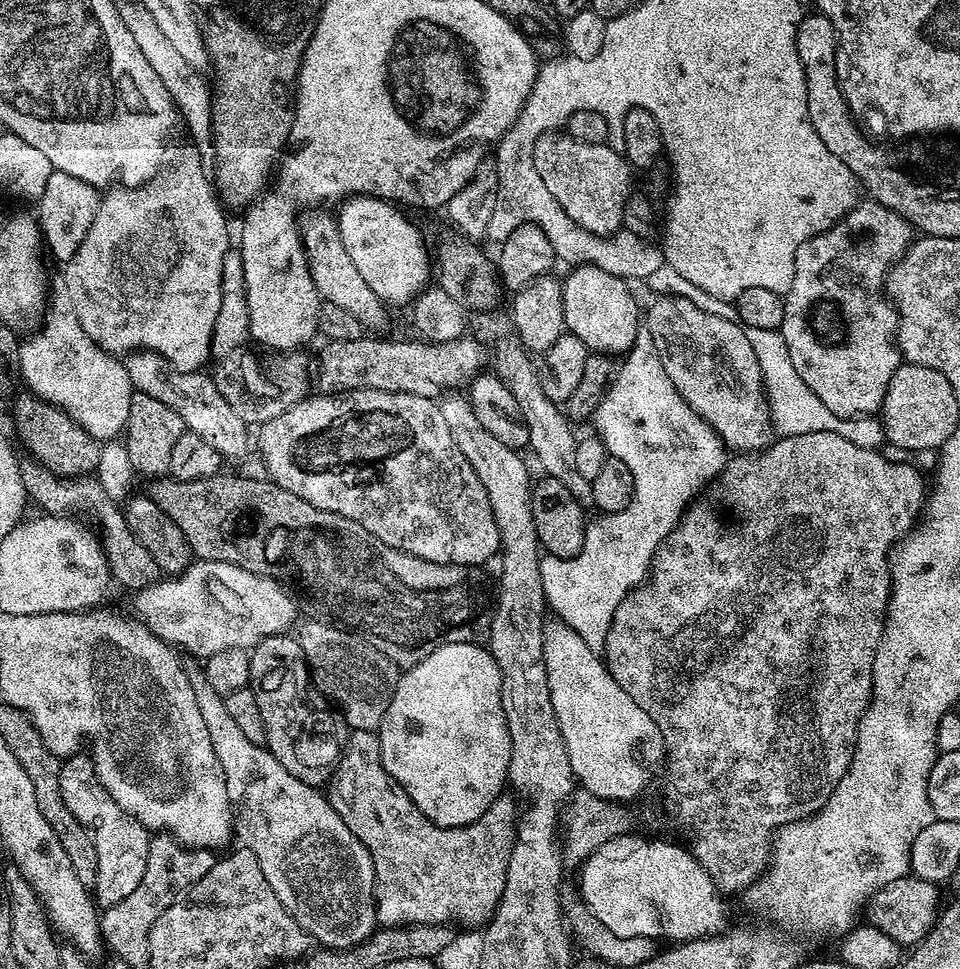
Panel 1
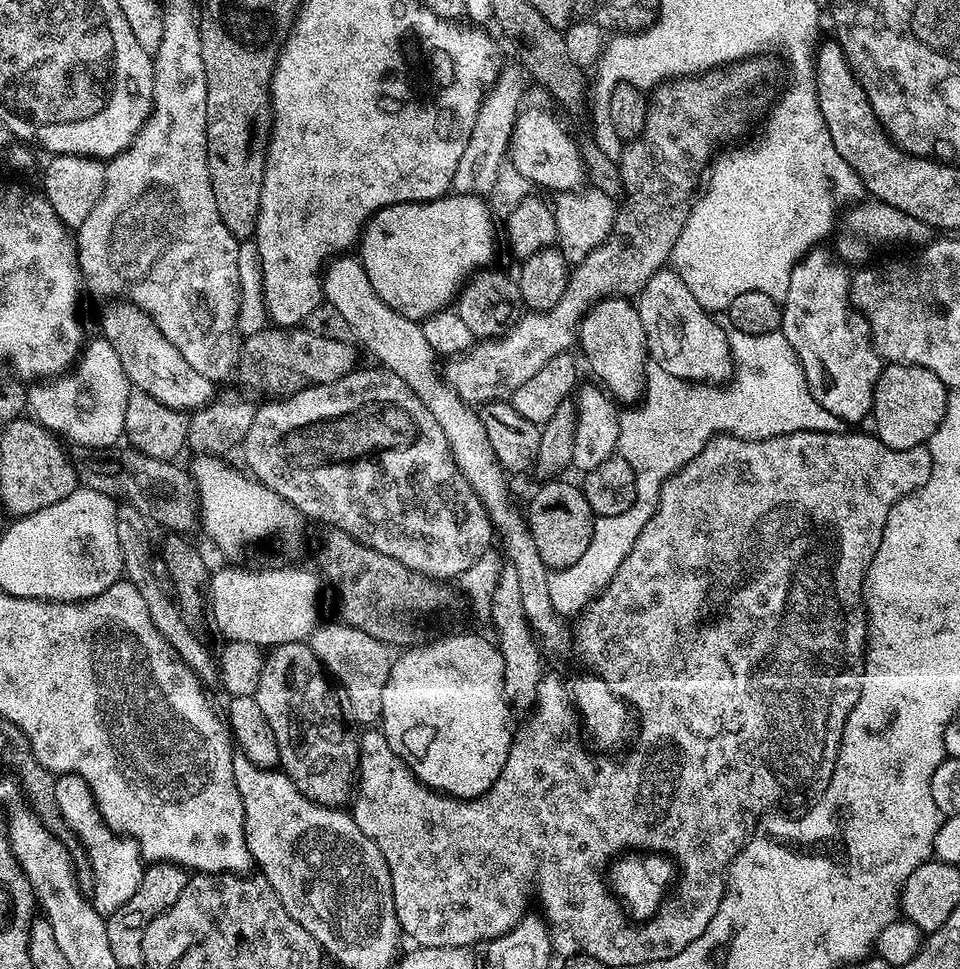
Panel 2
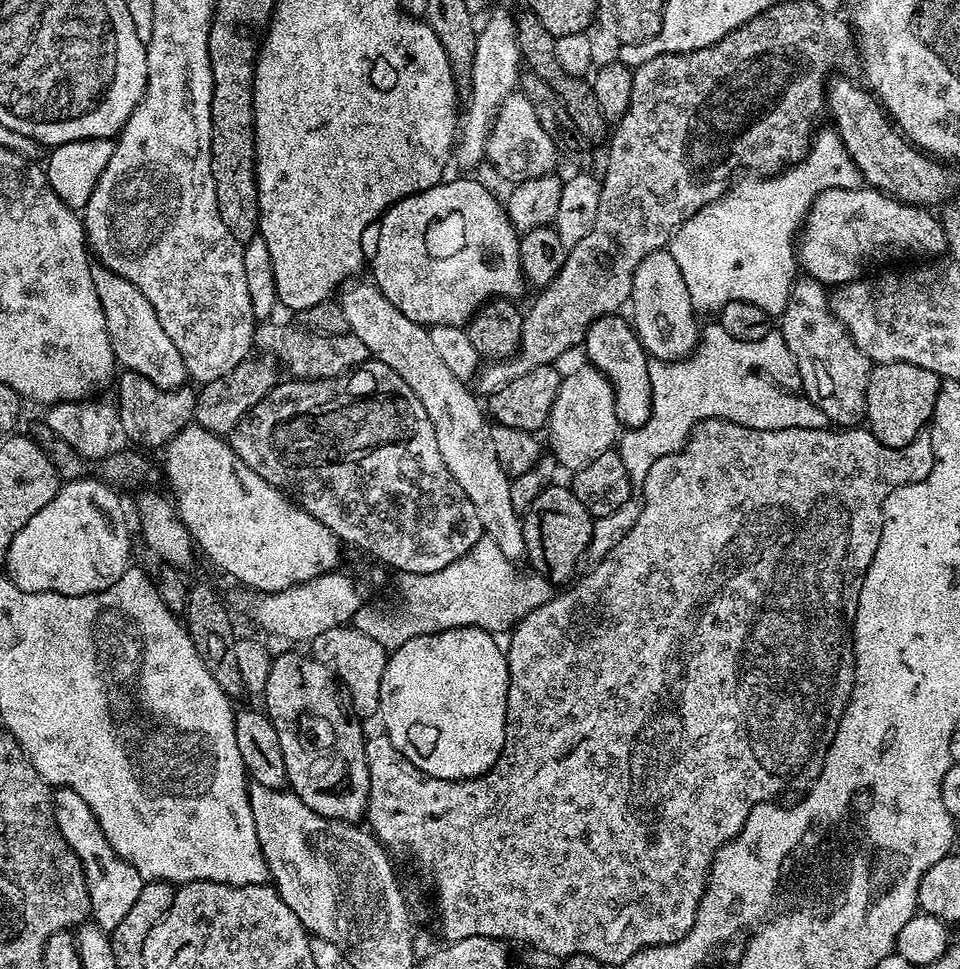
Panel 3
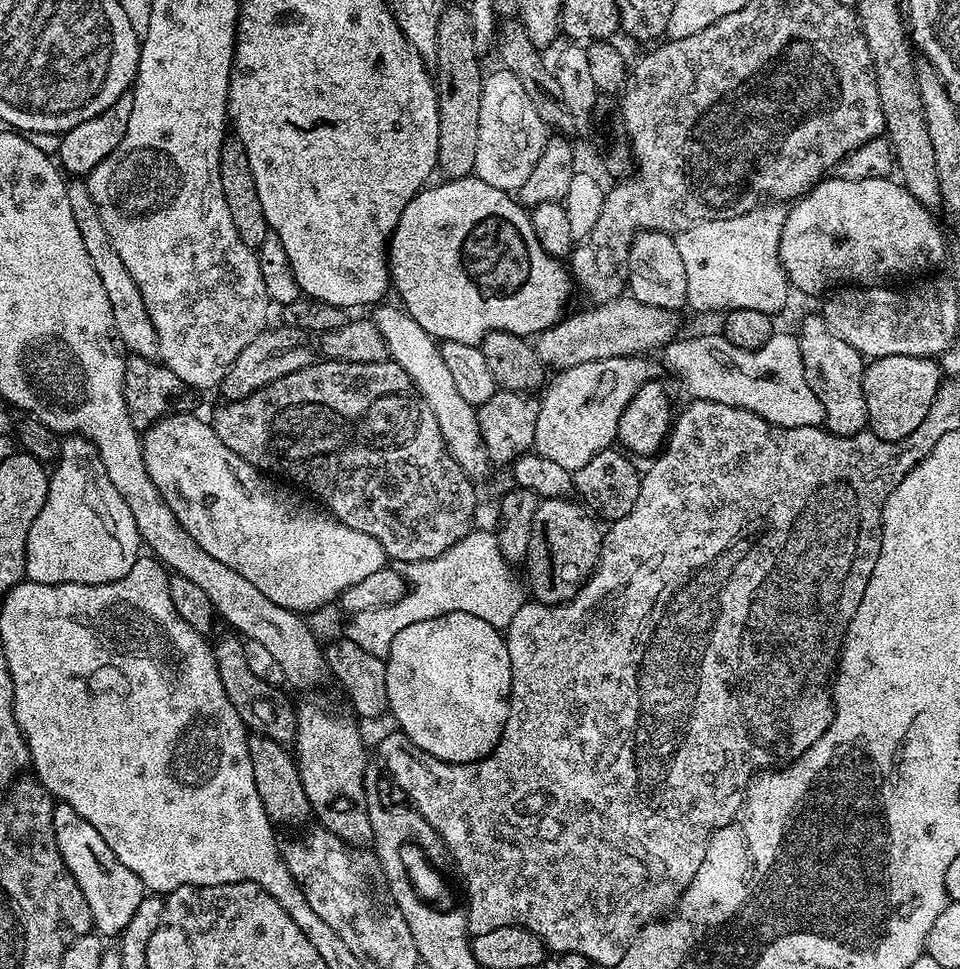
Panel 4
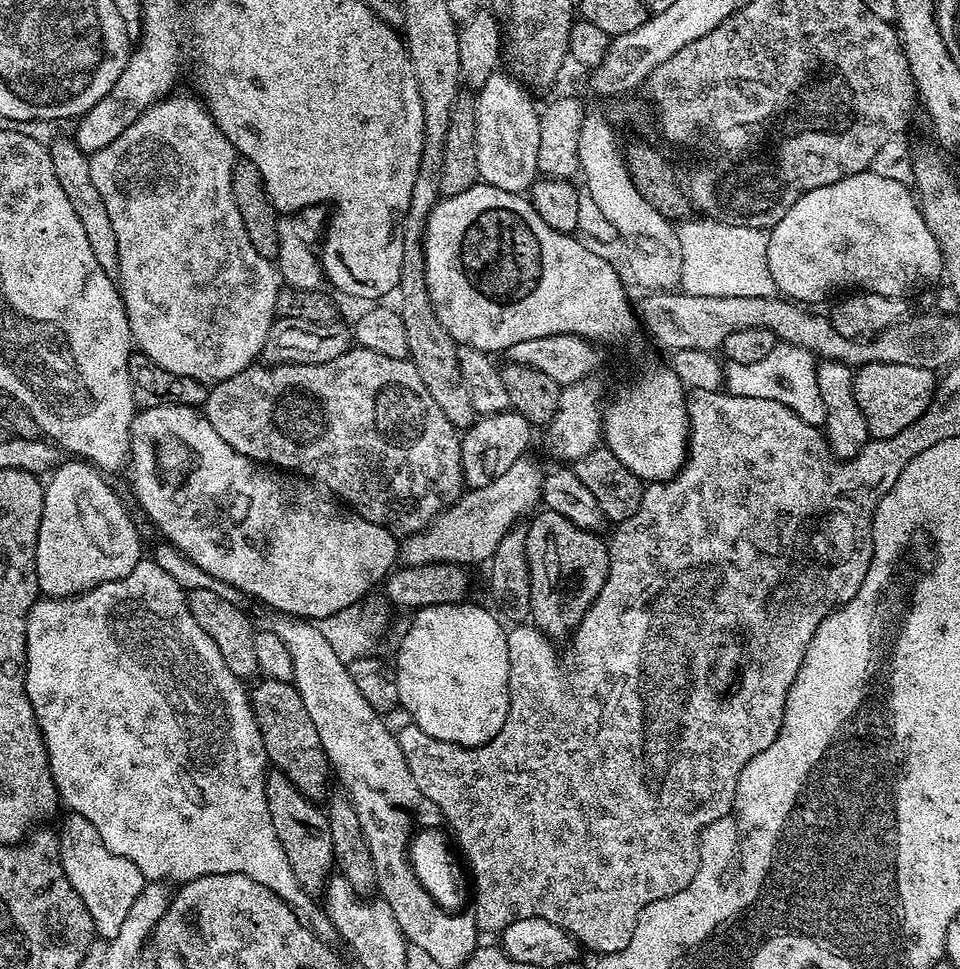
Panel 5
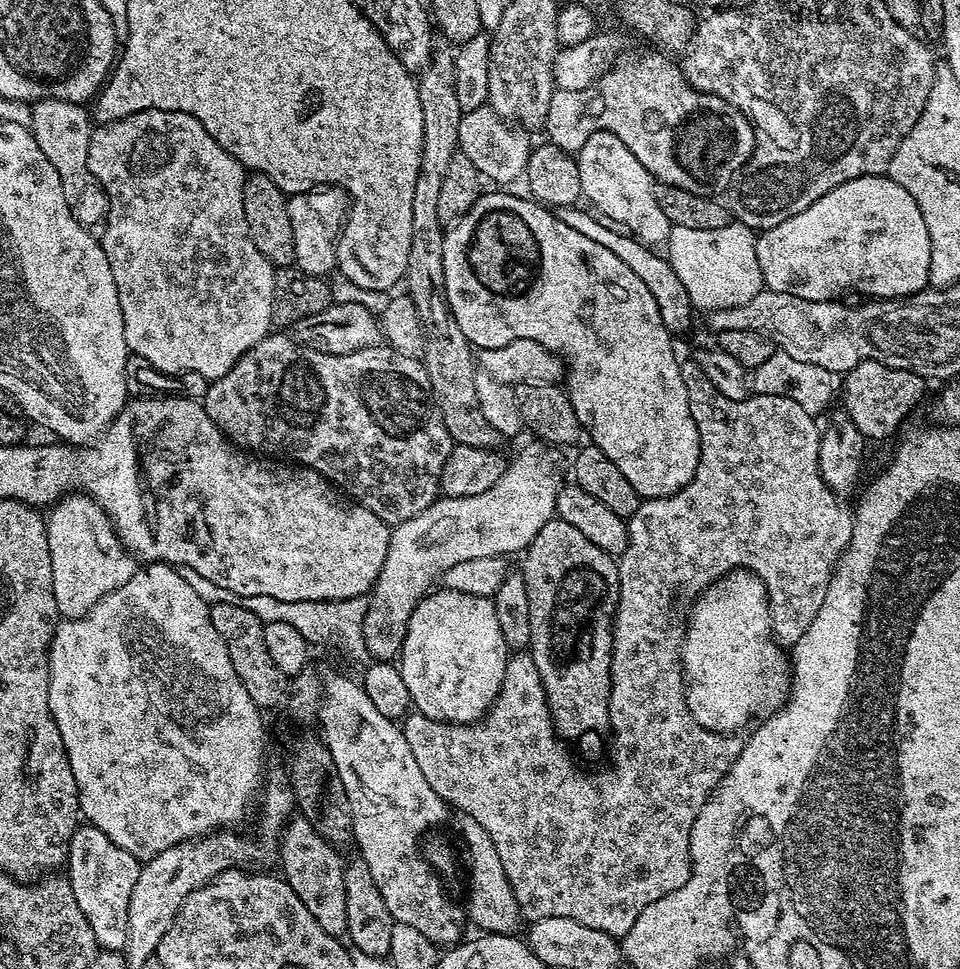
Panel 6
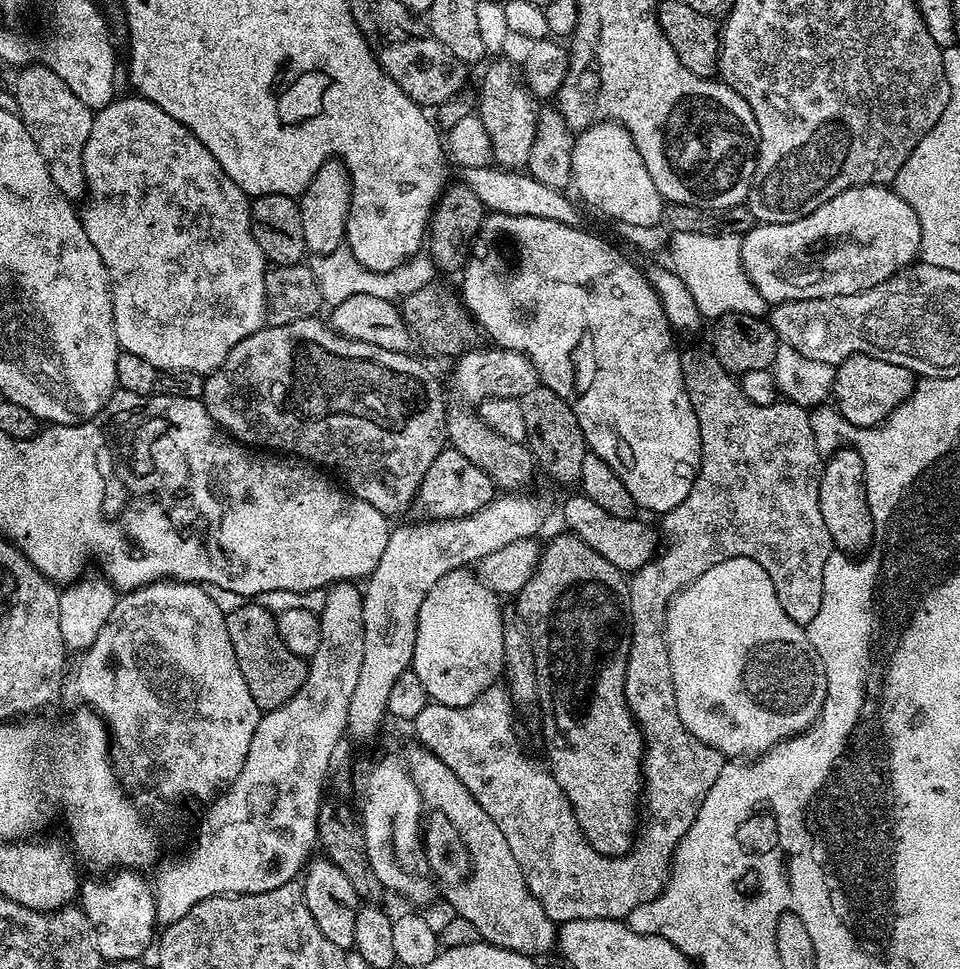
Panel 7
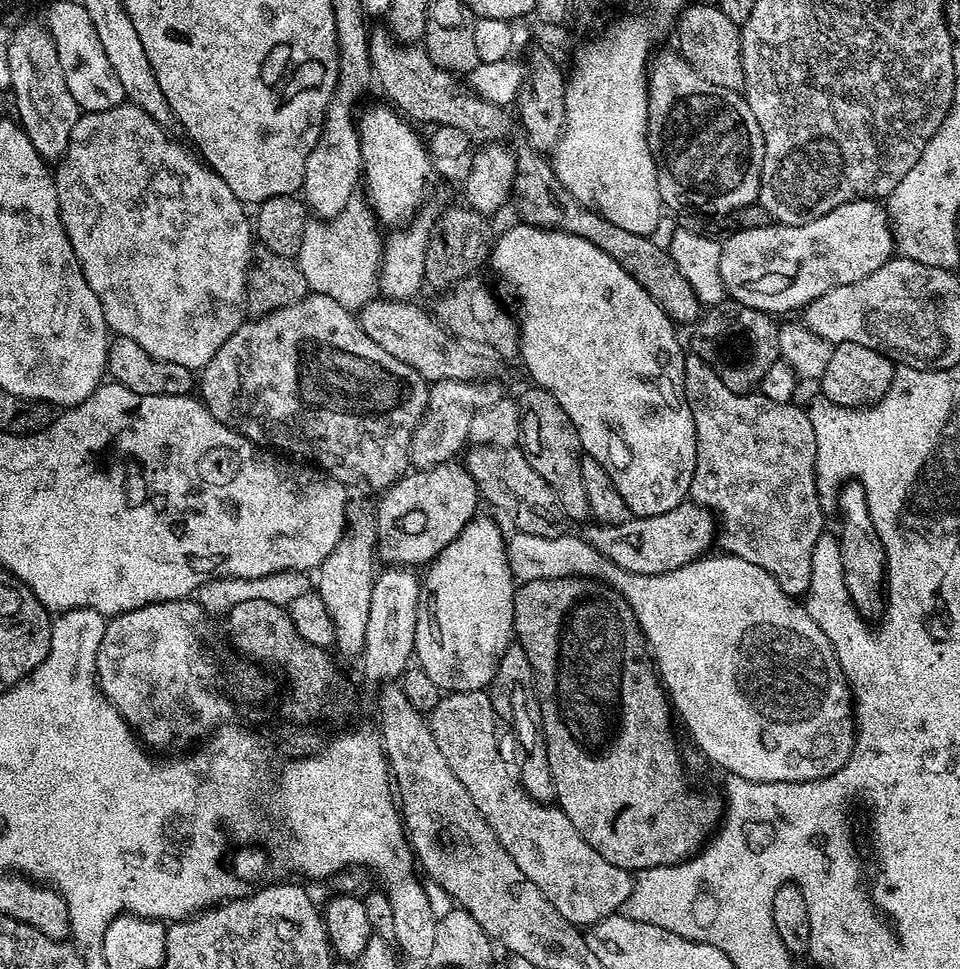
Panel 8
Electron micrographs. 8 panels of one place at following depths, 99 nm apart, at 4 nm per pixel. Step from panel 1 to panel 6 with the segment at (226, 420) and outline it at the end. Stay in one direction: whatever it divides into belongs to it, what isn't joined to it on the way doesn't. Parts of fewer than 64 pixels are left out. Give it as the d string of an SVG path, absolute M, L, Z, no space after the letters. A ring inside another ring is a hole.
M37 100L31 105L32 121L30 127L38 147L50 166L58 174L58 182L62 182L62 194L66 194L66 206L81 224L99 225L108 215L108 196L104 187L90 174L88 155L90 154L90 138L94 131L94 120L84 104L75 104L65 100Z

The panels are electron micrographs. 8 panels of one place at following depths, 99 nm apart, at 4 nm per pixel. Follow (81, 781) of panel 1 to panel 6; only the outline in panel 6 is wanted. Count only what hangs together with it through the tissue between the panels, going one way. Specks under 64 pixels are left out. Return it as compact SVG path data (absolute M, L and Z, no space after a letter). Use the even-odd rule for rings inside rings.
M81 823L70 838L66 879L74 890L82 914L86 914L86 922L90 922L90 930L94 930L97 945L105 952L124 951L130 894L134 894L134 882L138 882L141 867L141 861L136 860L134 854L126 854L126 850L114 846L114 842L92 824Z

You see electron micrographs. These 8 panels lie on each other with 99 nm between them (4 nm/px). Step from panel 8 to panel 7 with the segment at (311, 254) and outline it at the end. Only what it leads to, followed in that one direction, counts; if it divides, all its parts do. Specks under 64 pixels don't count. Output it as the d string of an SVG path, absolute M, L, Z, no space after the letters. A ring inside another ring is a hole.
M340 247L332 251L328 256L315 256L309 263L309 268L318 282L319 293L322 294L324 304L327 307L338 305L346 301L351 295L369 294L374 298L381 298L395 303L401 298L435 281L438 269L432 260L432 256L424 250L417 252L402 266L395 268L394 272L372 272L366 270L356 258L351 249Z

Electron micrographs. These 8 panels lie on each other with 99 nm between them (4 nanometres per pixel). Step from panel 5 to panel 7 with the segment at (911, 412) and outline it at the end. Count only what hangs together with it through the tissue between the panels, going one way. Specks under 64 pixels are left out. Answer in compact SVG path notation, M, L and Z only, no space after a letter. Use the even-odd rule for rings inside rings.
M866 354L846 358L841 364L835 365L835 369L831 399L836 411L855 428L874 428L881 424L918 383L917 377L906 370L906 366L894 366L894 362L882 362L882 358Z

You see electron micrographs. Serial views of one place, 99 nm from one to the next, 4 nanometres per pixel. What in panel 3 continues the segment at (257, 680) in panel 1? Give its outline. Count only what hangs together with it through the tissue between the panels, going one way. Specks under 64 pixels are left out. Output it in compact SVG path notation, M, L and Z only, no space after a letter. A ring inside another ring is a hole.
M284 652L273 659L270 678L266 678L266 690L262 693L262 700L263 711L267 712L274 730L278 730L282 759L286 762L287 787L291 792L299 800L306 802L310 810L322 814L327 820L340 820L344 824L363 821L368 811L370 792L370 770L366 766L364 749L366 732L355 724L355 719L348 720L349 713L342 703L338 681L332 672L311 654L304 653L303 656L300 652Z

